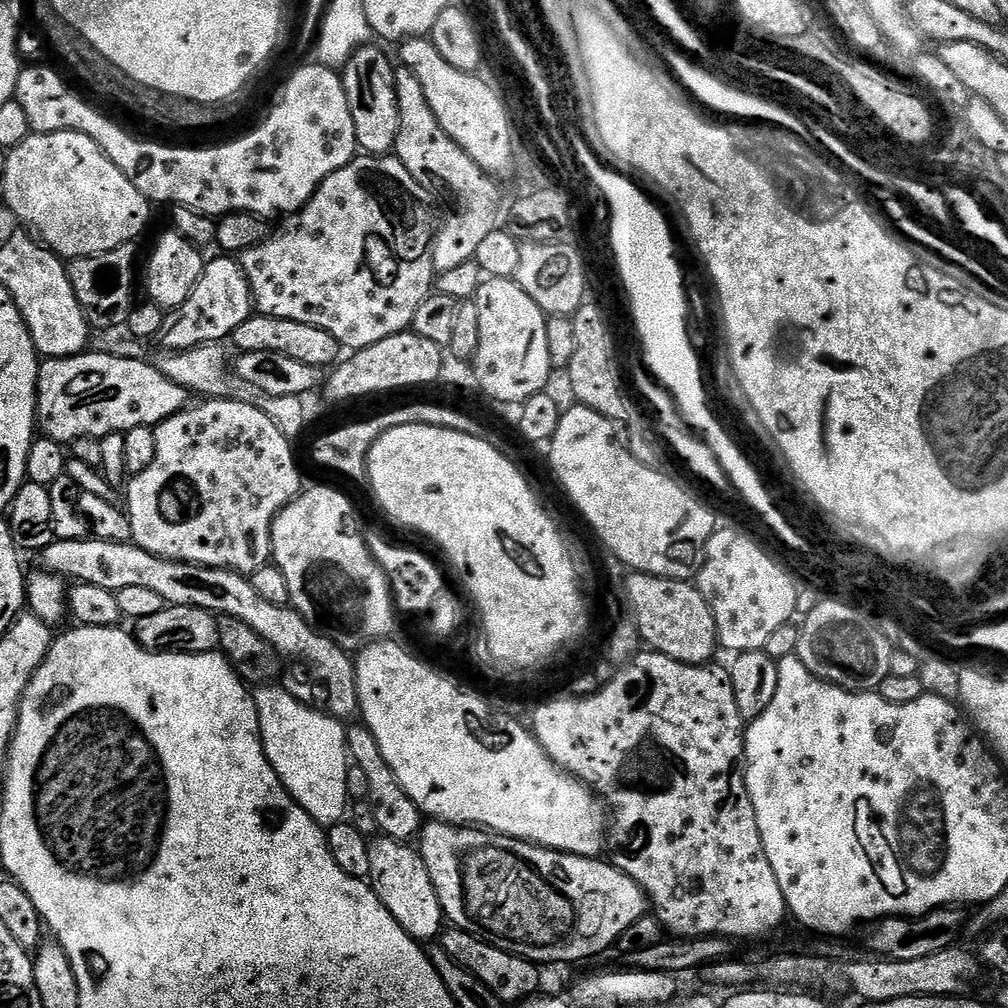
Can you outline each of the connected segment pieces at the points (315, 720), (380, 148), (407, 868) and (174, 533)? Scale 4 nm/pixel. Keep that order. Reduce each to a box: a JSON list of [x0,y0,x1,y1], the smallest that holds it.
[[254,686,350,826],[342,47,400,156],[368,835,446,941],[127,398,302,574]]

